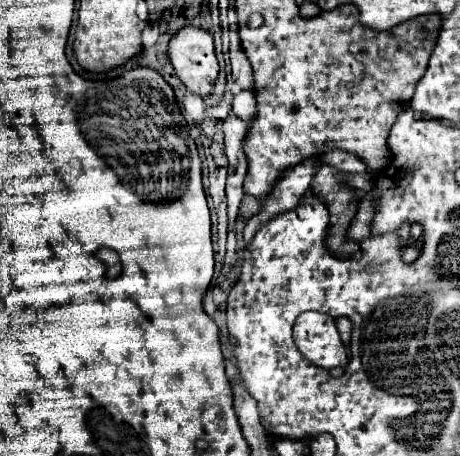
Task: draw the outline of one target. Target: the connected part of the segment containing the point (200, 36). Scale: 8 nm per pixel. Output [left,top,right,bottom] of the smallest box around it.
[168,27,218,97]

